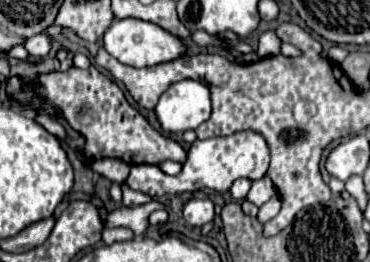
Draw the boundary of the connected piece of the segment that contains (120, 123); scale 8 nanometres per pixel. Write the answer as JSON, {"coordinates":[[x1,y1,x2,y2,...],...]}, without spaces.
{"coordinates":[[89,66,87,70,79,70,79,68,69,68,67,72,53,72,47,76,39,78,41,88,39,92,45,98,45,104,51,112,61,112,65,116,65,120,69,122,69,126,73,130,77,130,79,134,85,136,85,154,89,158,101,160,101,158,119,158,123,162,127,162,129,166,133,164,161,164,163,160,175,160,175,162,185,162,185,150,181,148,181,144,177,144,173,138,163,136,161,132,157,132,149,120,145,116,141,116,123,96,121,88,103,72,97,70,97,66]]}

